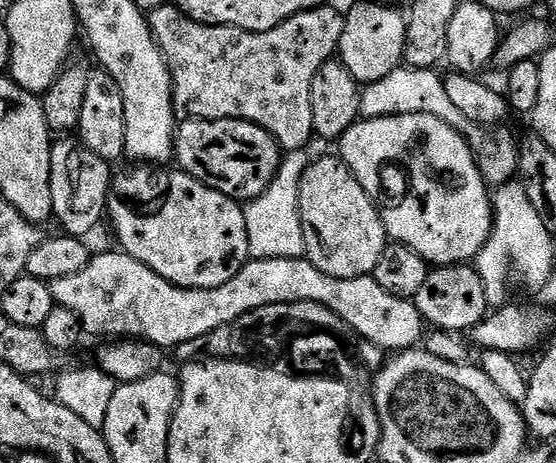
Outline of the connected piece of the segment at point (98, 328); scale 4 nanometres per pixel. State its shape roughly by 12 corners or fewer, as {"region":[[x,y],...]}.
{"region":[[122,250],[50,281],[80,329],[174,350],[261,306],[317,302],[391,354],[425,321],[374,275],[247,261],[182,288]]}

